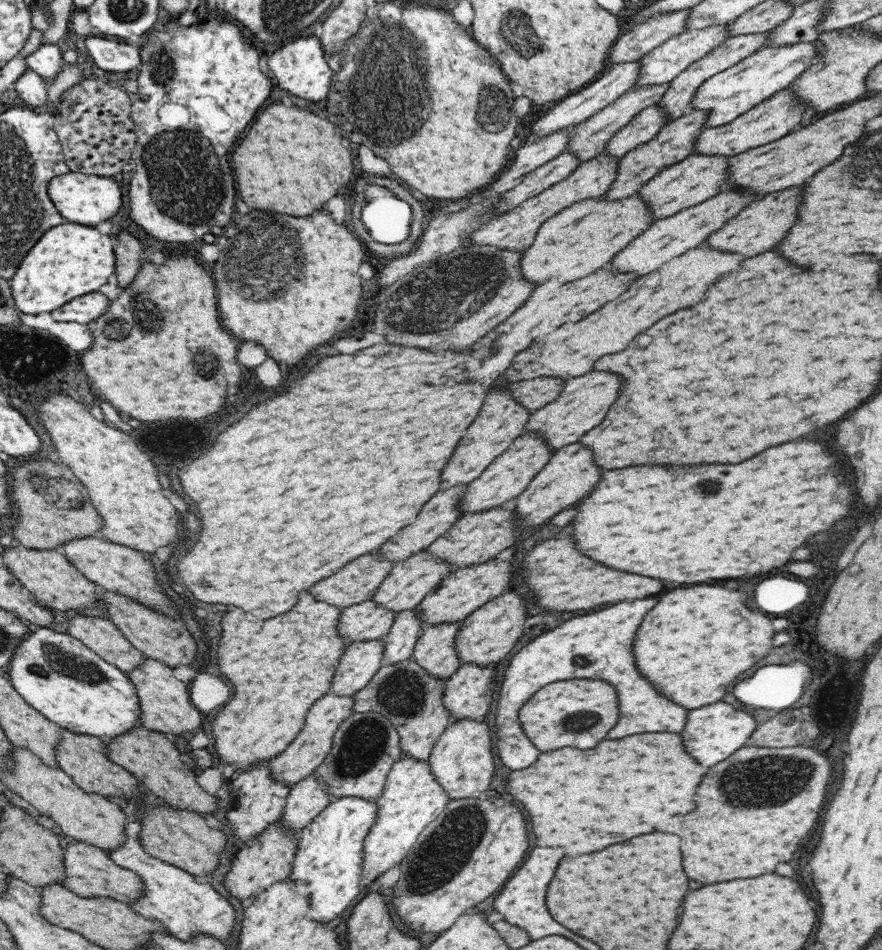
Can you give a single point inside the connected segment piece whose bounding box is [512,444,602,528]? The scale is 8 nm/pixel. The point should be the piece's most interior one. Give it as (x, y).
(569, 475)

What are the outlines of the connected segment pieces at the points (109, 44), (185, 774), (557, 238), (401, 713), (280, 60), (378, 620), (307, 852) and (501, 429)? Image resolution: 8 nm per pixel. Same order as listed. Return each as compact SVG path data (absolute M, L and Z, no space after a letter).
M88 37L85 40L86 48L92 57L92 62L103 71L110 73L127 73L139 70L141 63L139 48L130 44L110 40L109 37Z
M144 726L131 728L124 734L104 739L106 754L110 761L128 770L138 782L144 783L148 791L162 796L166 804L179 810L196 814L211 813L218 809L214 793L206 791L196 783L192 767L180 760L180 750L171 737Z
M637 195L624 200L606 200L603 197L586 198L564 208L556 216L548 219L538 229L533 243L523 251L520 261L520 273L526 281L541 285L552 278L560 280L558 284L566 284L588 274L597 272L608 264L613 256L626 248L641 232L644 232L654 221L647 204Z
M413 659L382 665L370 682L353 696L353 712L377 712L388 718L399 732L400 749L414 761L428 761L435 742L444 729L454 722L443 705L446 678L436 678Z
M302 36L302 38L289 41L270 55L268 66L274 73L277 85L282 90L286 90L290 94L296 94L300 98L312 100L312 102L320 102L320 100L324 101L324 98L326 98L330 80L334 76L326 61L327 58L324 56L324 49L320 39L316 38L316 36Z
M373 600L343 608L337 624L340 636L347 642L376 640L389 631L398 612L385 610Z
M355 796L334 799L320 815L304 827L298 839L297 849L289 872L290 881L307 886L310 893L310 918L316 922L336 923L342 912L360 894L359 883L364 880L362 855L364 839L376 822L378 807L374 800Z
M490 390L480 414L466 430L464 440L460 440L456 444L452 458L444 466L444 470L440 474L442 482L448 486L458 486L458 484L468 484L468 482L476 480L483 470L512 444L515 438L524 434L530 413L532 411L516 404L514 398L508 394L498 392L498 390Z

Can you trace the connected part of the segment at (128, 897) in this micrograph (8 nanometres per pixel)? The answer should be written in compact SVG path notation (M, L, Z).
M75 840L69 842L63 851L66 879L63 887L70 892L84 898L104 897L126 904L137 901L144 894L144 883L139 875L116 864L106 850Z

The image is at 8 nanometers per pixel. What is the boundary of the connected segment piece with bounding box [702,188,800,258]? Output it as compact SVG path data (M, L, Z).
M784 188L752 201L738 213L738 216L728 220L728 224L724 223L724 226L710 234L702 245L722 252L736 252L746 258L772 250L788 234L790 226L796 220L794 212L798 210L798 194L800 188L788 188L788 190Z

